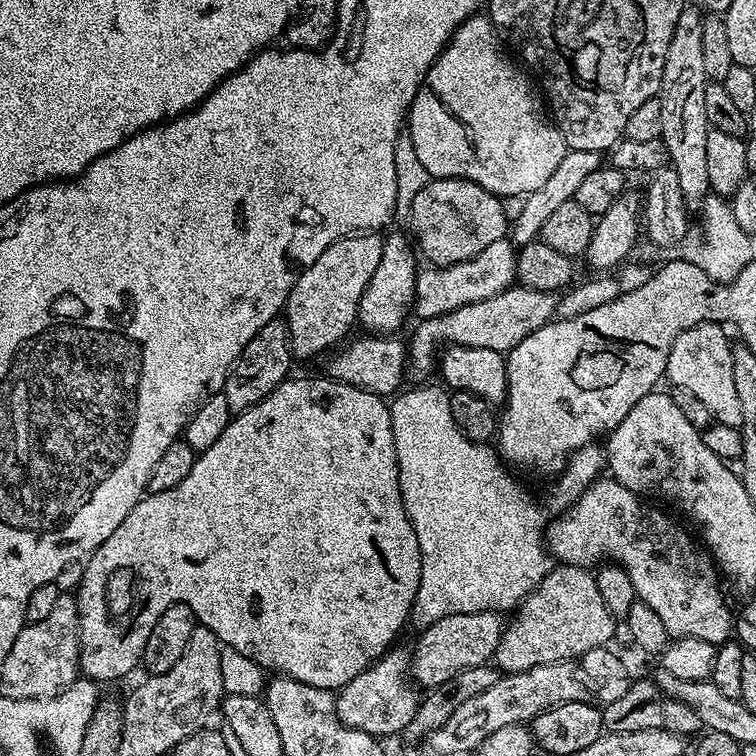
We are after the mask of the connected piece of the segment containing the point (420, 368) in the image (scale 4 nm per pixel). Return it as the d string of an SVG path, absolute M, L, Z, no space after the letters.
M513 286L508 288L502 294L498 294L494 298L486 298L486 302L474 302L462 306L453 312L447 312L441 316L435 316L429 320L420 320L417 328L412 332L412 341L409 339L406 344L406 360L416 372L433 371L434 365L438 360L438 347L436 343L439 340L448 340L449 345L461 344L462 346L482 346L486 350L494 350L495 352L503 352L505 354L511 352L514 346L518 346L518 342L522 342L522 338L526 338L530 334L534 334L534 330L538 330L542 326L546 326L556 316L557 297L550 292L543 292L540 289L521 288Z

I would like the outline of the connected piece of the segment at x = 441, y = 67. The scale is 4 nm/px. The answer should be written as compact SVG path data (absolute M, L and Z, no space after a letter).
M477 14L464 21L463 24L459 24L452 37L448 39L448 45L440 51L440 57L430 66L430 70L414 98L412 108L408 111L406 117L406 132L407 135L412 137L414 150L418 150L418 158L422 162L422 166L426 166L429 177L441 180L468 180L470 183L477 184L488 192L492 192L493 195L499 198L508 195L527 197L531 194L530 192L538 191L539 193L545 187L550 174L554 174L554 169L558 166L558 162L562 162L566 145L564 143L564 135L561 134L560 129L550 119L549 113L546 111L545 101L538 95L533 81L519 67L516 69L504 57L503 51L505 52L505 49L502 47L501 41L496 35L496 30L492 27L492 22L487 15Z

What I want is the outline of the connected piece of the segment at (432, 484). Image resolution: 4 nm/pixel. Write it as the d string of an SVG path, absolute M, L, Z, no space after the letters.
M439 383L436 384L428 384L425 388L412 388L409 392L407 390L401 391L390 404L394 450L396 451L398 470L400 471L400 493L402 494L406 514L414 526L414 534L418 534L418 546L422 558L420 585L418 586L416 603L412 605L410 617L411 627L416 627L416 630L426 629L442 618L450 618L450 614L507 613L509 610L515 609L528 593L534 591L542 582L544 575L550 570L550 553L545 541L536 544L536 528L544 528L540 524L540 516L536 516L536 508L524 508L524 495L518 494L516 486L512 484L516 476L503 463L493 464L493 453L485 445L468 440L462 434L462 430L458 430L458 426L454 422L454 414L450 414L449 389Z

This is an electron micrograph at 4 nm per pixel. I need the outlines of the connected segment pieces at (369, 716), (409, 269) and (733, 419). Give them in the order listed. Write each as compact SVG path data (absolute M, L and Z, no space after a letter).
M393 646L370 667L362 670L362 674L347 681L334 696L337 720L364 736L385 738L384 736L396 736L399 732L400 735L407 733L421 701L421 697L416 696L417 685L410 679L411 658L411 647Z
M400 232L387 233L382 246L382 258L378 262L378 270L374 270L374 278L366 286L360 303L359 323L365 324L372 334L396 334L404 324L408 312L413 311L416 302L416 274L418 265L417 249L407 235Z
M696 322L690 330L680 332L670 350L666 380L669 385L690 390L707 407L716 424L725 424L736 430L742 422L742 409L734 388L734 367L731 361L734 344L720 328L723 327L716 322Z

